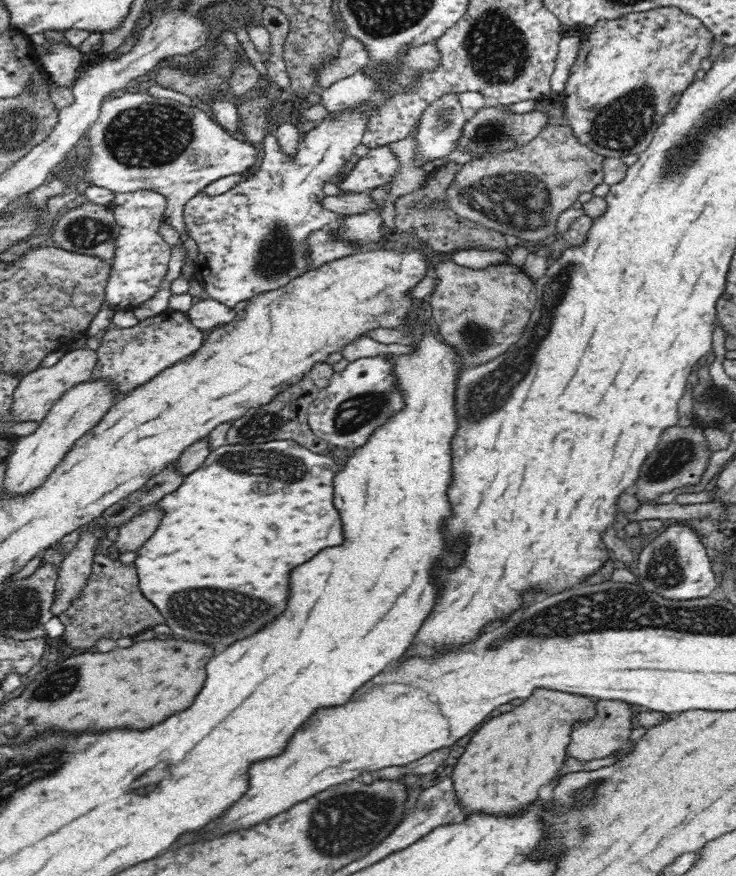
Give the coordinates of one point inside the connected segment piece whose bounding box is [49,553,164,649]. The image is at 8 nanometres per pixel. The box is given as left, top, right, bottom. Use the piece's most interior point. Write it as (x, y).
(112, 606)

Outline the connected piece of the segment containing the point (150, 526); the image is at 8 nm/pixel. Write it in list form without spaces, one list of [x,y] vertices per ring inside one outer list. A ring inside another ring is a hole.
[[[150,506],[131,518],[118,529],[115,547],[119,553],[134,552],[139,549],[157,529],[163,510]]]

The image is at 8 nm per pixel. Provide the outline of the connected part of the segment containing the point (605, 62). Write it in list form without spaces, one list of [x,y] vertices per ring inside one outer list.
[[[658,7],[644,12],[628,13],[614,20],[604,19],[596,21],[594,26],[588,27],[580,35],[581,45],[578,56],[576,56],[572,68],[570,68],[570,75],[566,79],[565,87],[560,93],[555,95],[556,99],[560,100],[561,104],[564,104],[564,124],[572,129],[574,136],[580,144],[587,146],[590,150],[596,152],[596,154],[618,159],[623,159],[624,156],[630,156],[630,154],[640,154],[641,151],[648,148],[653,139],[653,134],[658,130],[658,124],[669,113],[668,105],[670,99],[673,96],[678,96],[678,94],[681,95],[696,80],[694,75],[702,68],[702,60],[710,56],[710,48],[712,46],[712,39],[714,38],[714,33],[710,32],[699,18],[686,14],[676,7]]]

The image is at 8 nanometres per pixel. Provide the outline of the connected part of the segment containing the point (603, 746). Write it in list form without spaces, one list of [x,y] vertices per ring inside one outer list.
[[[595,699],[596,714],[588,722],[574,722],[570,732],[570,745],[567,747],[568,757],[574,757],[578,761],[588,762],[594,759],[604,759],[619,750],[622,756],[630,754],[634,750],[634,741],[630,741],[631,730],[635,726],[636,706],[621,700]]]

